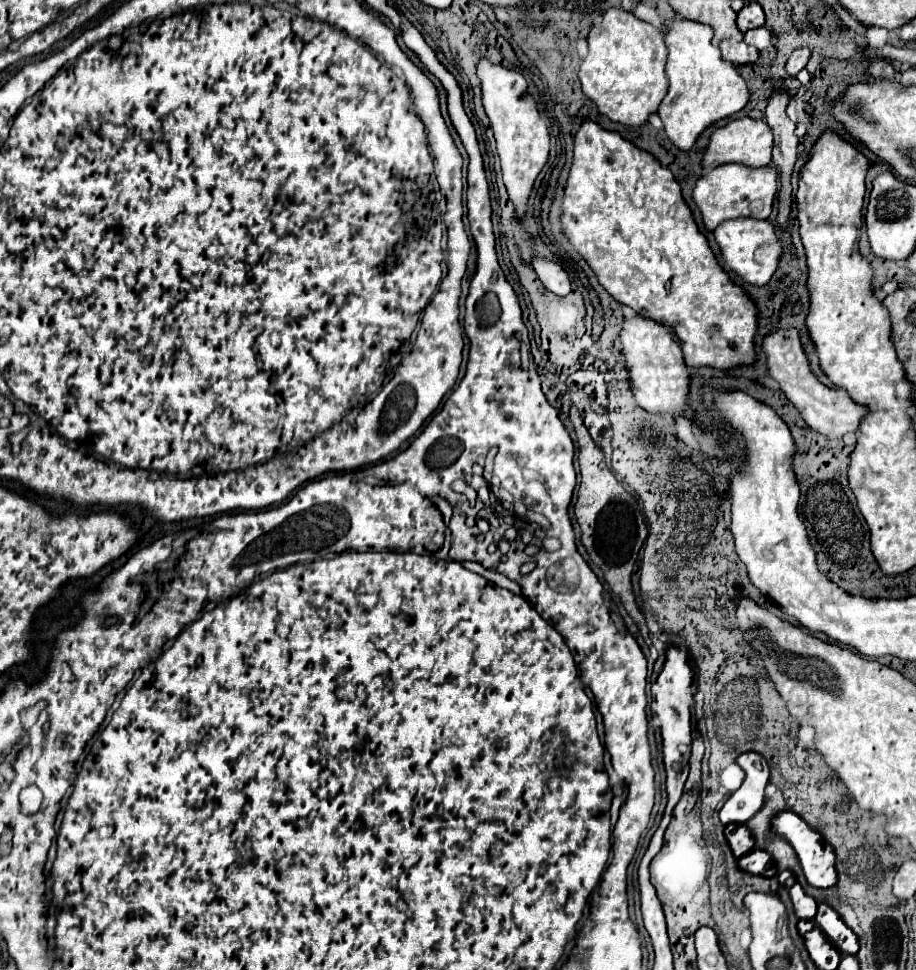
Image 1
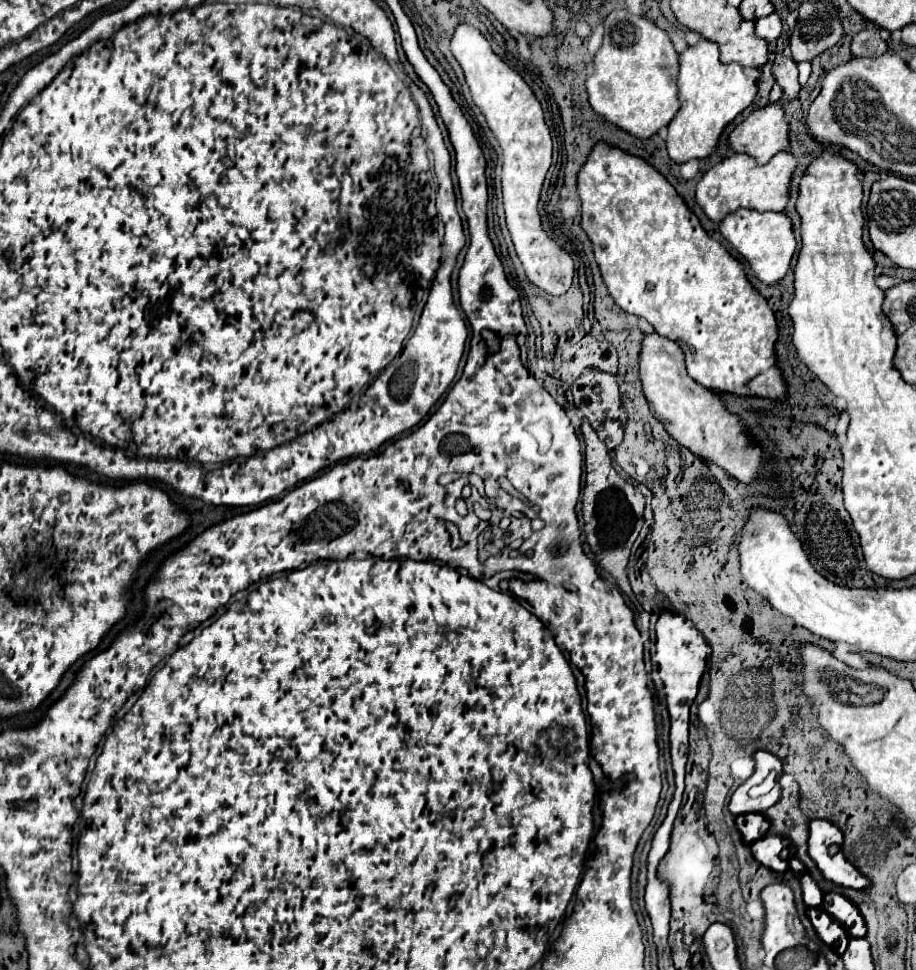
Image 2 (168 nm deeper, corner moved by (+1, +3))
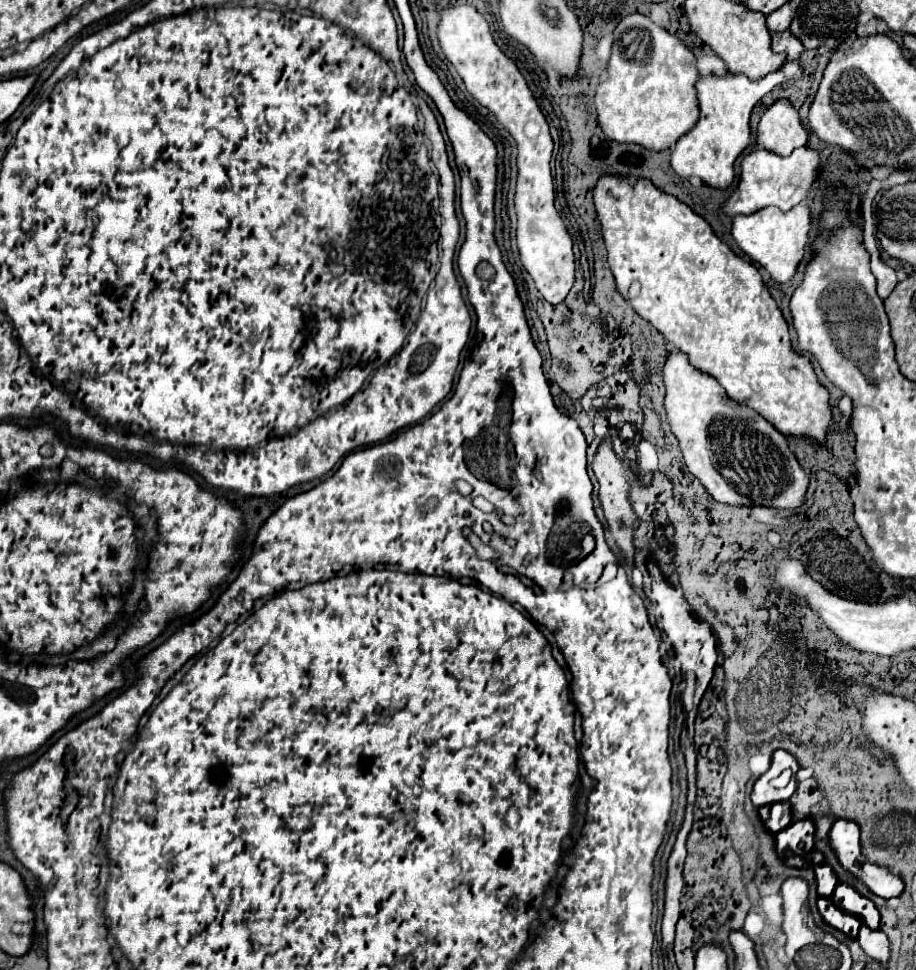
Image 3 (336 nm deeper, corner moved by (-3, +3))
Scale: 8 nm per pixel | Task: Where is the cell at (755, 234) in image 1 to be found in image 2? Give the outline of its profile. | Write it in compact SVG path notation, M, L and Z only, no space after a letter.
M749 209L733 211L731 215L727 215L727 219L721 221L719 231L733 245L733 249L747 259L751 271L755 273L759 281L777 283L789 271L789 263L791 263L797 243L791 231L791 219L787 215L773 213L773 211L759 213L759 211L749 211Z

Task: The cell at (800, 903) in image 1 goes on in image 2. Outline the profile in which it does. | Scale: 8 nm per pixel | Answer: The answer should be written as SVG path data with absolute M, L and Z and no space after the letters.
M801 875L801 889L803 889L803 901L807 907L819 907L823 901L821 889L815 885L815 881L809 875Z

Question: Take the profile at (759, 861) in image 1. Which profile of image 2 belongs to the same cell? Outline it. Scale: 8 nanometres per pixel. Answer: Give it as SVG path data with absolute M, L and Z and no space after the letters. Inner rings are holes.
M767 835L767 837L751 843L751 853L763 867L769 867L769 869L781 873L789 867L787 857L783 853L789 847L791 847L791 843L787 843L787 839L783 839L779 835ZM781 853L783 853L783 859L781 859Z

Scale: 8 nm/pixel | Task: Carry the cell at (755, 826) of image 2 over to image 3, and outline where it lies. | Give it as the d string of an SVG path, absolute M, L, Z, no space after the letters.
M771 803L767 807L759 807L759 815L765 823L765 827L771 833L779 833L783 827L787 827L793 819L791 815L791 803Z

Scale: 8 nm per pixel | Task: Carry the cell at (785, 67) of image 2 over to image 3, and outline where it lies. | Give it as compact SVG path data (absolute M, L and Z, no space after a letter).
M783 31L783 33L771 33L771 39L773 39L773 51L777 53L787 53L787 59L797 59L803 51L803 43L791 35L791 31Z

